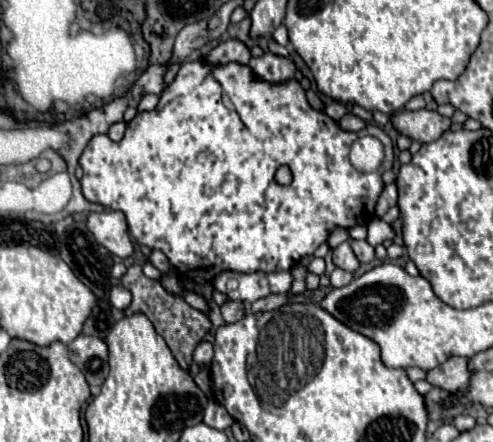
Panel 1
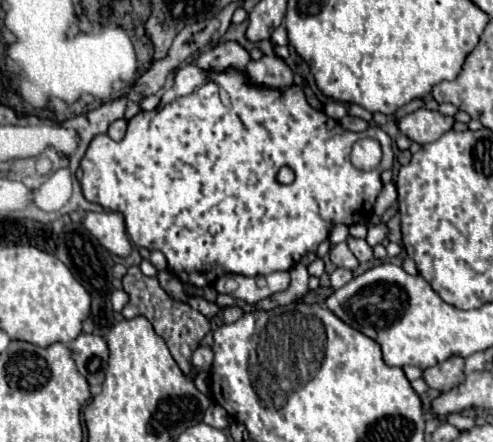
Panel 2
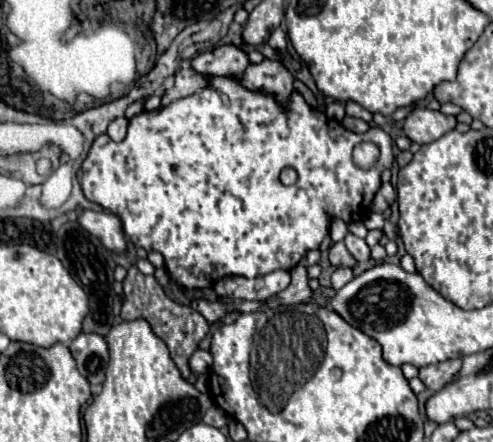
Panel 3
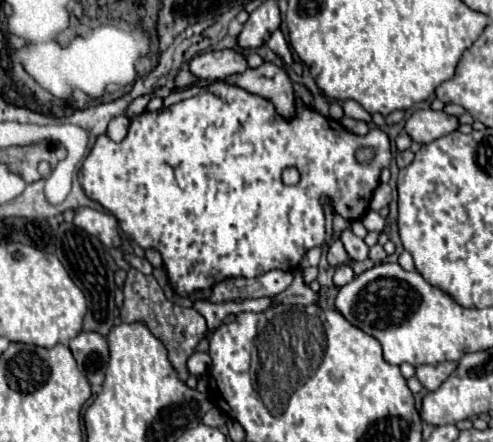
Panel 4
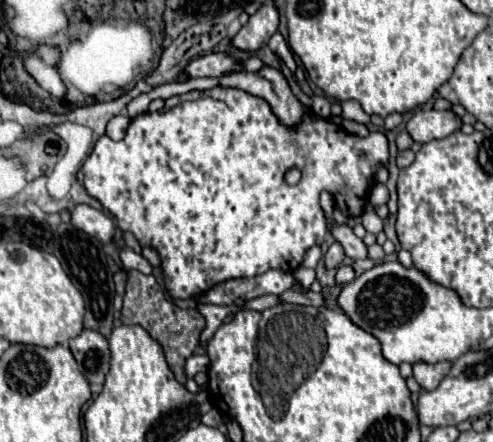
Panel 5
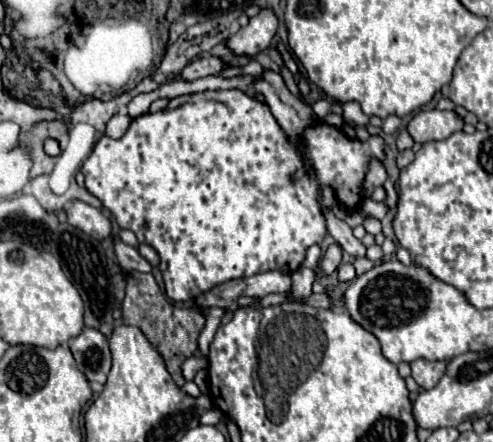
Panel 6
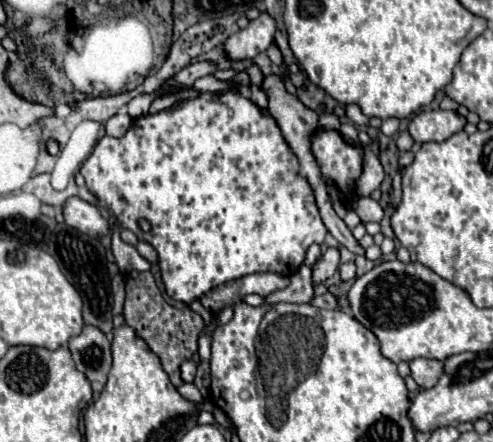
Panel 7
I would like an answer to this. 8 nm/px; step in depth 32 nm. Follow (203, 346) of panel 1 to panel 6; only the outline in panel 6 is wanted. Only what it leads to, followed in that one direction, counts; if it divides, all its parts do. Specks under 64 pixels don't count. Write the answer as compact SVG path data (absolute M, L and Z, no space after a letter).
M192 356L192 358L188 358L186 362L184 362L184 366L182 366L182 372L184 372L184 378L186 380L194 380L194 374L202 368L202 366L208 366L208 360L204 358L204 356Z

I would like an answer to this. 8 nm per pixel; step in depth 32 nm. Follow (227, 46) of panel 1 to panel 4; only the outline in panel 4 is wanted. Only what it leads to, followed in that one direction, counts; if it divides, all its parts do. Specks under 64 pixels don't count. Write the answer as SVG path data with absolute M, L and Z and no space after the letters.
M224 48L224 50L210 50L190 60L190 70L198 78L206 80L218 80L224 76L240 74L248 68L248 62L242 54Z

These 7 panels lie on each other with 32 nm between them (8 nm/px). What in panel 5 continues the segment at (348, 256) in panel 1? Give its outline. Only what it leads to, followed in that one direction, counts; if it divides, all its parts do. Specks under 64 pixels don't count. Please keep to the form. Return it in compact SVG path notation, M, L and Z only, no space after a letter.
M334 242L334 244L328 248L328 252L326 252L326 266L328 266L328 268L336 268L336 266L342 264L344 258L346 258L346 254L344 254L342 244L340 244L340 242Z

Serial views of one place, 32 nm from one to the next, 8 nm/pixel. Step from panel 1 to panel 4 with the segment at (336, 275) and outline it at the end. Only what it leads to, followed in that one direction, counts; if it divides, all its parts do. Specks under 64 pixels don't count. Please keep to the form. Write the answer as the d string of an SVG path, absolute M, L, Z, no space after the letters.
M338 266L332 280L334 280L334 286L336 286L336 288L342 288L342 286L348 284L352 278L354 278L354 272L352 272L350 266Z

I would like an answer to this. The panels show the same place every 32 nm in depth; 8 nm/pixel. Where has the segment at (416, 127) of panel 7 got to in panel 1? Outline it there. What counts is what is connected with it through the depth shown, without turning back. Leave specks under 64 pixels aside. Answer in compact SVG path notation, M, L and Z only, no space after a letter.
M398 110L396 114L390 116L392 126L408 136L410 140L418 140L418 142L432 142L436 138L440 138L448 128L450 128L450 118L440 116L438 112L432 110Z

